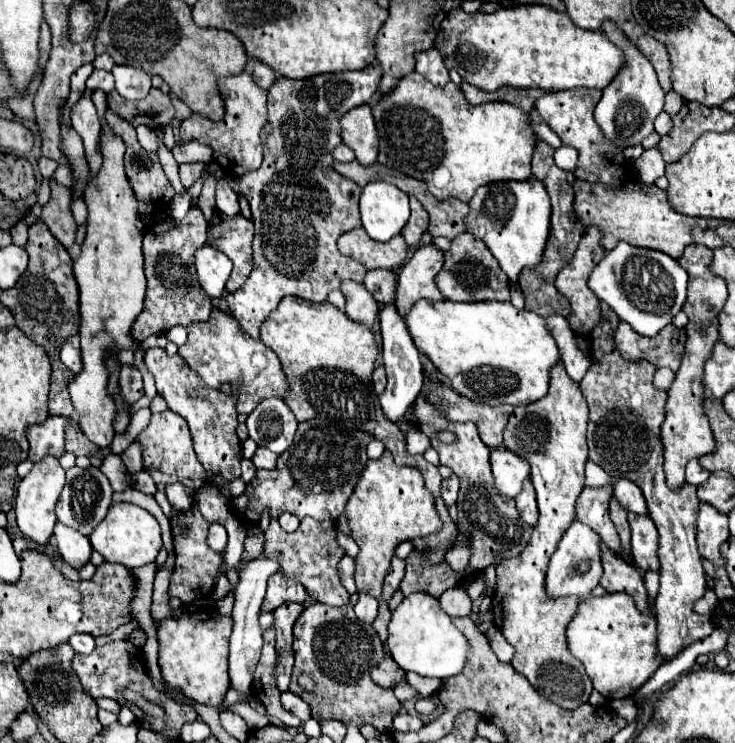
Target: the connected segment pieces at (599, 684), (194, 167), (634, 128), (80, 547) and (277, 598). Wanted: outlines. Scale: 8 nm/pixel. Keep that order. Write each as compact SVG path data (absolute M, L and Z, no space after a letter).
M605 594L603 598L589 596L579 602L579 608L573 620L567 626L567 646L575 658L585 666L587 676L593 682L593 688L605 698L627 698L637 692L663 664L663 656L657 650L657 630L655 616L651 612L639 612L631 596L627 594Z
M199 162L199 164L181 164L179 166L179 176L181 176L183 186L189 188L199 178L199 174L203 172L203 168L205 168L203 162Z
M605 20L601 26L601 32L615 46L623 50L625 62L623 62L623 68L617 72L617 76L607 86L607 90L603 90L603 98L599 100L595 108L595 122L601 126L603 134L609 140L613 140L617 146L621 148L635 146L635 144L641 144L641 140L653 132L653 120L663 110L665 92L659 86L653 64L627 40L627 36L623 36L623 30L615 22Z
M57 524L55 526L55 538L57 538L57 550L61 558L71 564L75 570L81 570L93 552L93 546L87 536L79 534L77 530L71 530L69 526Z
M277 572L267 580L267 594L265 594L261 612L271 612L285 602L305 602L305 598L307 598L307 592L299 580L287 578L285 574Z

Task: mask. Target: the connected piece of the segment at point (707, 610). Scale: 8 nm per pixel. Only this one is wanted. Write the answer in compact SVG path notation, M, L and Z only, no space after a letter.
M707 586L705 594L693 604L693 612L697 612L697 614L707 614L707 616L709 616L715 606L717 606L717 596L715 596L715 592Z

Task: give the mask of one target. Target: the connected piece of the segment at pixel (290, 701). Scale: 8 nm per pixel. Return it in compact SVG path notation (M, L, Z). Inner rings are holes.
M281 692L281 704L285 710L289 710L291 714L295 714L301 722L307 722L311 718L311 708L305 700L301 700L297 694L293 692Z

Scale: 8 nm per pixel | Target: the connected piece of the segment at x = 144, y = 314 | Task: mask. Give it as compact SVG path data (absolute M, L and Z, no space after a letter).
M191 208L179 222L169 218L165 222L155 222L145 230L143 254L145 254L145 274L147 274L147 296L145 308L135 318L131 326L131 336L139 342L151 334L163 334L173 326L187 326L191 322L207 320L211 314L211 298L199 286L197 272L193 266L193 254L207 240L207 222L201 210Z

